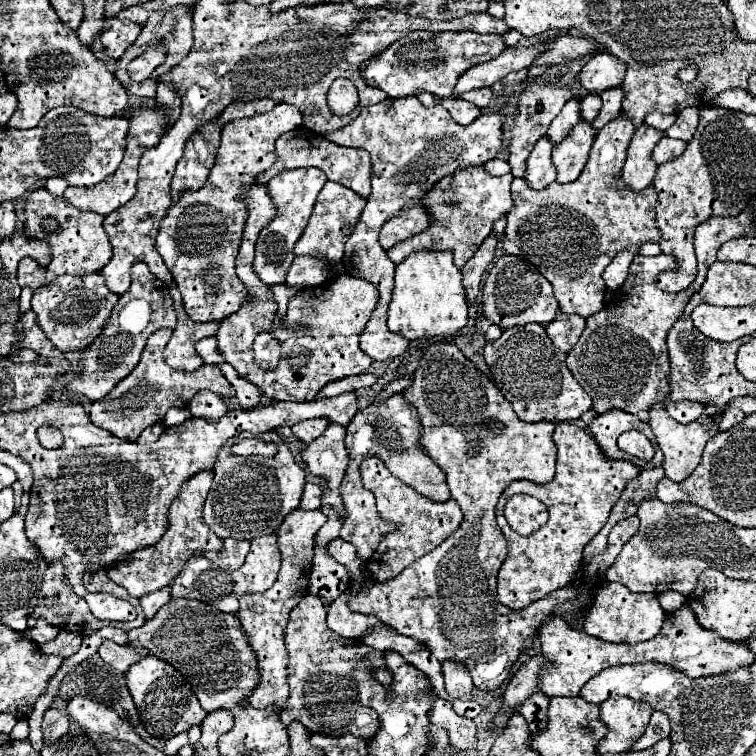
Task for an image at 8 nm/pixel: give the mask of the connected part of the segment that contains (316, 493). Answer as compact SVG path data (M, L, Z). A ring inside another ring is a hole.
M307 483L305 485L305 493L303 493L303 501L301 501L301 509L321 509L321 495L323 495L323 489L315 483Z

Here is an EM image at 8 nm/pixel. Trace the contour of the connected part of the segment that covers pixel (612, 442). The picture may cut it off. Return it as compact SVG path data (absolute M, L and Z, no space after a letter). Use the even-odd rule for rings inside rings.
M611 411L611 413L605 413L605 415L597 415L591 423L589 423L589 433L593 435L593 439L597 441L599 449L605 453L607 459L627 459L627 461L633 461L637 467L661 467L663 465L663 453L661 452L657 441L655 441L655 435L651 431L651 427L643 421L639 421L635 415L629 415L629 413L623 413L623 411ZM629 429L637 429L641 431L649 441L651 441L653 447L655 447L655 457L651 460L651 463L645 463L637 457L627 457L627 453L619 451L617 447L617 439L623 431L629 431Z

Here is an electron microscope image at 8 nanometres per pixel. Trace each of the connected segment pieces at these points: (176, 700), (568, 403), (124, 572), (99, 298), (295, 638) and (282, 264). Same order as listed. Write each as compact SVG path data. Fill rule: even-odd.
M147 655L143 661L131 665L131 669L125 673L125 681L135 701L139 719L143 719L147 733L157 739L167 741L183 731L189 731L193 725L201 727L203 719L207 717L207 711L199 705L191 685L183 679L183 675L157 657Z
M525 325L523 329L507 329L497 341L485 345L485 363L493 383L513 405L519 419L527 423L539 421L577 421L591 409L591 397L575 381L565 365L565 357L549 339L543 325Z
M213 471L197 473L191 481L187 481L181 487L179 497L173 501L173 505L169 509L169 529L163 535L163 539L157 545L153 545L151 549L133 553L127 561L107 569L107 575L111 575L111 581L125 587L133 597L143 597L147 593L167 587L177 577L177 573L183 569L183 565L189 557L201 555L205 551L221 549L223 541L203 521L203 503L211 489L211 483L213 483Z
M93 273L87 277L59 277L55 283L37 289L33 293L33 311L39 315L39 325L47 339L61 351L81 351L89 347L105 329L105 323L119 301L117 293L111 293L105 287L101 273Z
M307 595L291 611L291 621L285 631L285 643L289 651L287 665L287 683L291 695L281 713L281 723L287 727L293 721L305 725L309 733L321 733L329 737L343 737L341 733L351 733L363 741L375 737L379 729L379 717L373 709L367 709L359 703L357 683L353 679L353 669L363 661L373 669L373 677L391 685L391 673L383 665L383 653L373 647L363 645L357 639L345 639L337 633L331 633L325 625L327 607L317 595Z
M319 169L285 171L267 183L267 193L271 195L271 199L275 203L277 214L269 221L269 225L259 233L257 247L255 247L255 271L265 285L285 283L287 269L291 267L291 261L295 259L293 247L307 227L315 199L325 183L327 183L327 175ZM285 245L287 245L287 253L285 253Z

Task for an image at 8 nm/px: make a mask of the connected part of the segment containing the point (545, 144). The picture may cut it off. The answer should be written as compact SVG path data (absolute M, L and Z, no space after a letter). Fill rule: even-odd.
M543 137L531 151L527 159L527 173L523 177L531 189L545 189L555 181L555 167L551 165L551 149L553 149L551 141Z

